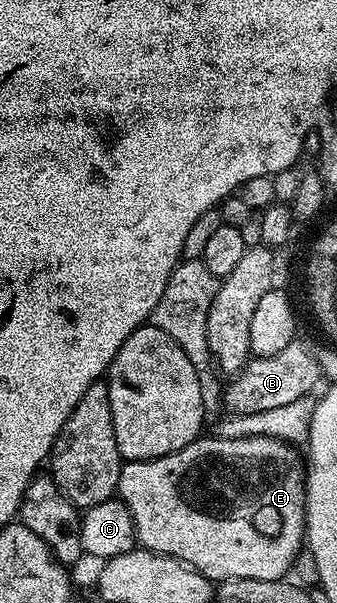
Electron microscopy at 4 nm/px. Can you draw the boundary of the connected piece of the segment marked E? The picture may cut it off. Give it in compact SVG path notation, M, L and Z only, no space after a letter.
M203 435L188 446L155 460L128 460L123 463L118 479L117 499L124 501L134 519L134 535L137 543L150 552L170 556L190 565L211 582L221 582L232 578L260 578L261 580L281 580L295 567L298 552L304 548L306 538L306 482L304 479L304 460L298 457L297 447L276 437L218 437Z

